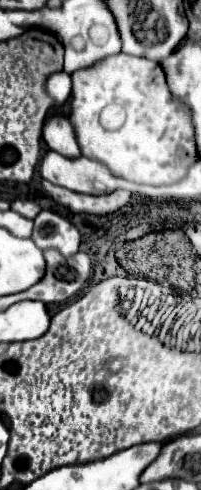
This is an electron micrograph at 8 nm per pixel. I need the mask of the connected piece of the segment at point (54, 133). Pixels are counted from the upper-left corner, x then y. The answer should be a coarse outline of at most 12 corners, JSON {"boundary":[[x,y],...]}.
{"boundary":[[49,117],[43,139],[63,157],[81,155],[67,117]]}

